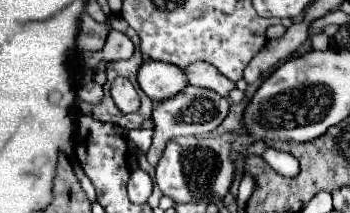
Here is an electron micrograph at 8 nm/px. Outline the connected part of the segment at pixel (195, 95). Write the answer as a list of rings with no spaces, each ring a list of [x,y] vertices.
[[[187,85],[179,95],[173,95],[165,101],[159,101],[153,111],[153,145],[149,147],[146,158],[151,165],[155,165],[165,149],[165,143],[171,137],[177,135],[207,135],[211,133],[229,113],[229,99],[221,97],[219,93],[203,87],[193,87]]]

